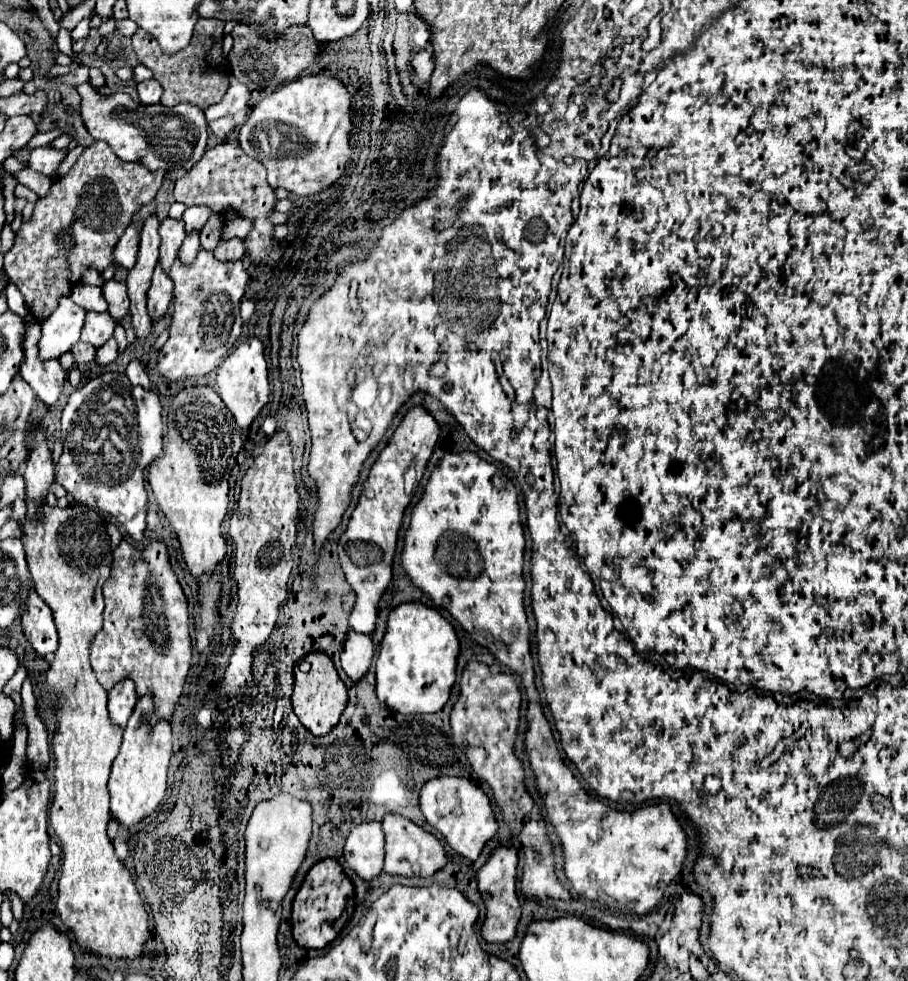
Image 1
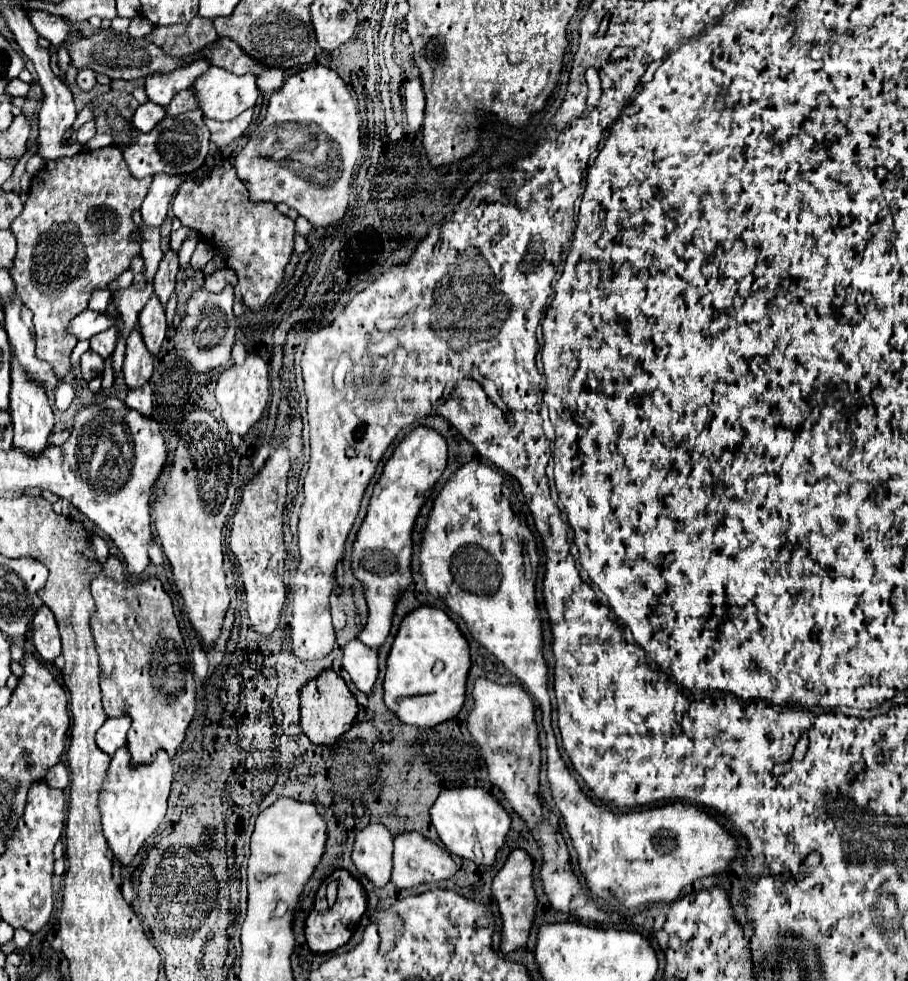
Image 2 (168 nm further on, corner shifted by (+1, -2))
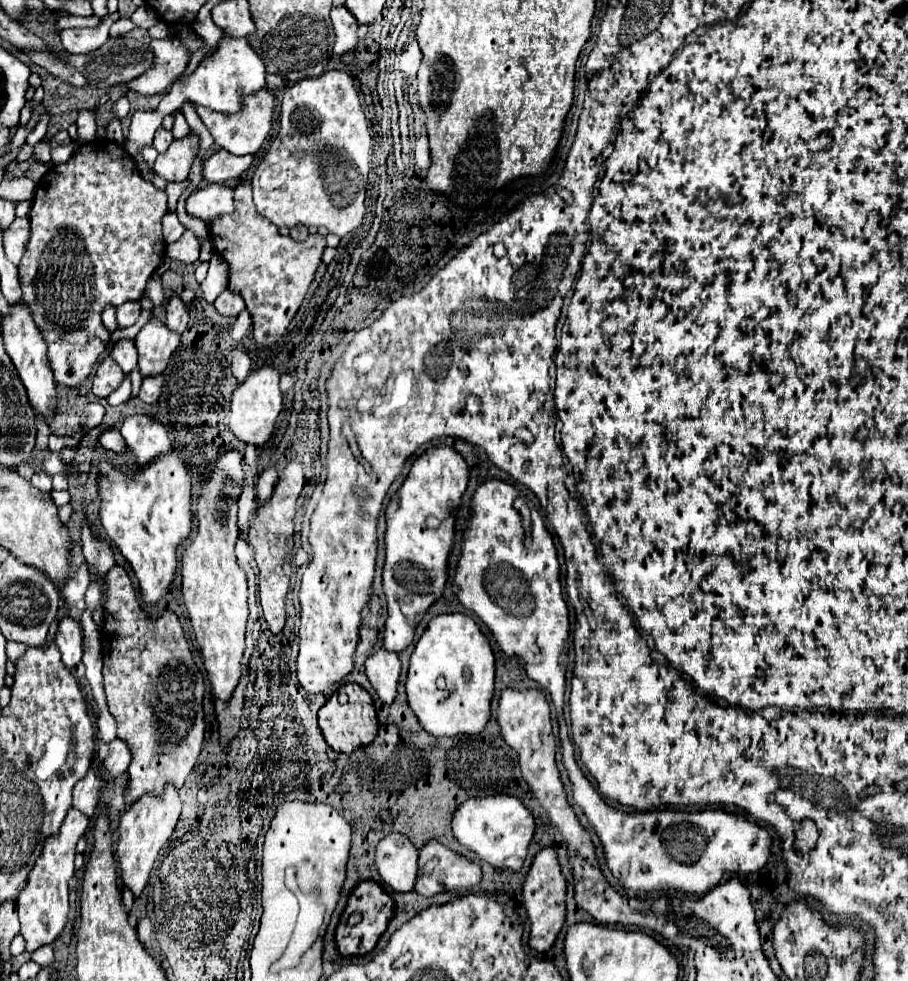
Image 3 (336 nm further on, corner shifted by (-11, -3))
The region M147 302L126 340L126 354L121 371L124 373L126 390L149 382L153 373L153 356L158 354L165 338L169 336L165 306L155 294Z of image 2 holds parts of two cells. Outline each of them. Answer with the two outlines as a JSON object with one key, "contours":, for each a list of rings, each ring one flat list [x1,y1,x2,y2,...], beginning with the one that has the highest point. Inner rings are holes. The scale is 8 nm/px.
{"contours":[[[153,294,138,315,139,330,143,335,143,343,146,343,150,354,156,356,161,349,165,338,169,336,169,325,165,318,165,306]],[[136,322,134,329,130,331,125,348,126,354,121,372,124,373,126,390,135,389,149,382,153,373,153,355,147,350,146,343,143,343,139,322]]]}

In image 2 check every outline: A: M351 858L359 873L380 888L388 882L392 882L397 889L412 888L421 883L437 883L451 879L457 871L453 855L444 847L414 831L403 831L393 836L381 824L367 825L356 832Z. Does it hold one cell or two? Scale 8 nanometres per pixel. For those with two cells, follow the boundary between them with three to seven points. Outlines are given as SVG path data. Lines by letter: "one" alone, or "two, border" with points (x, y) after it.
A: two, border (393, 836), (391, 859), (391, 881)

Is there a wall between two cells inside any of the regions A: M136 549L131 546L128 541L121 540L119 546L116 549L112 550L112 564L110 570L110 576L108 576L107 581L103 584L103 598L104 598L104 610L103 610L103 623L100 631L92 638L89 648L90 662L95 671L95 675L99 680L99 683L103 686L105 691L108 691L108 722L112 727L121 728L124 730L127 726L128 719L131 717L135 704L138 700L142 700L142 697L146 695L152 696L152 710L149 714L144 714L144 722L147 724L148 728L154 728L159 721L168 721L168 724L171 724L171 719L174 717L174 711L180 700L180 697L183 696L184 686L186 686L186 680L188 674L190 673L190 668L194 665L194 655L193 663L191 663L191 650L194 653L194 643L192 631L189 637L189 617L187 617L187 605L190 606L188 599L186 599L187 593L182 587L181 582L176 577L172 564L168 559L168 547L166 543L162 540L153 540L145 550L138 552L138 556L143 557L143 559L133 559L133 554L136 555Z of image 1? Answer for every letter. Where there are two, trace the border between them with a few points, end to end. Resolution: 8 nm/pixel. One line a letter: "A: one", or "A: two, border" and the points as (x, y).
A: two, border (109, 692), (118, 682), (128, 679), (133, 685), (137, 700)

